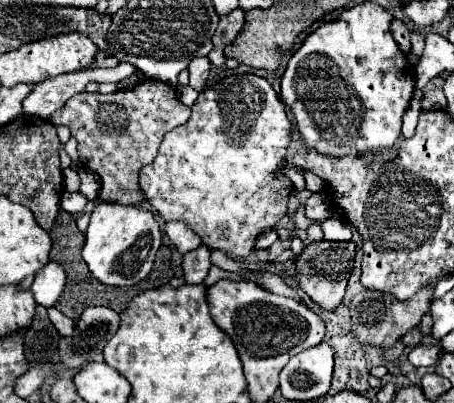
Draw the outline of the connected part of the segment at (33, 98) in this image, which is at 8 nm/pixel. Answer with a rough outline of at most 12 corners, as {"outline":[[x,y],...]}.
{"outline":[[134,65],[54,77],[24,99],[24,113],[48,119],[90,81],[118,83]]}

